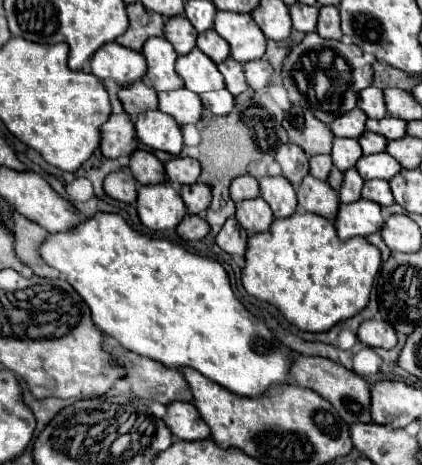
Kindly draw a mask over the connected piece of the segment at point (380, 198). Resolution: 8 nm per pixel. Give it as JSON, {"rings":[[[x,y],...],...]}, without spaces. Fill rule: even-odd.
{"rings":[[[369,180],[363,184],[361,190],[361,198],[365,200],[373,200],[379,206],[391,206],[393,204],[393,194],[389,188],[387,180]]]}

